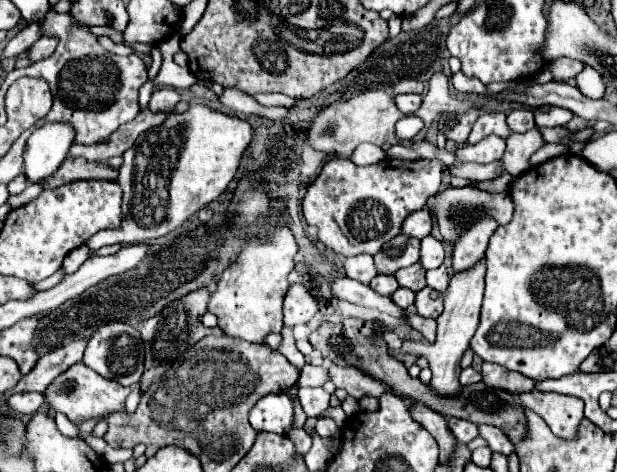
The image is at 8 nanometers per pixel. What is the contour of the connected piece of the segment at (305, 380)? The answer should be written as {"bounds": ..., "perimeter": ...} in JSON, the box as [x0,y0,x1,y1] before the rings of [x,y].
{"bounds":[298,363,328,387],"perimeter":[[[306,363],[300,371],[298,385],[300,387],[322,387],[326,381],[328,381],[328,375],[326,375],[324,367],[314,367],[314,365]]]}

